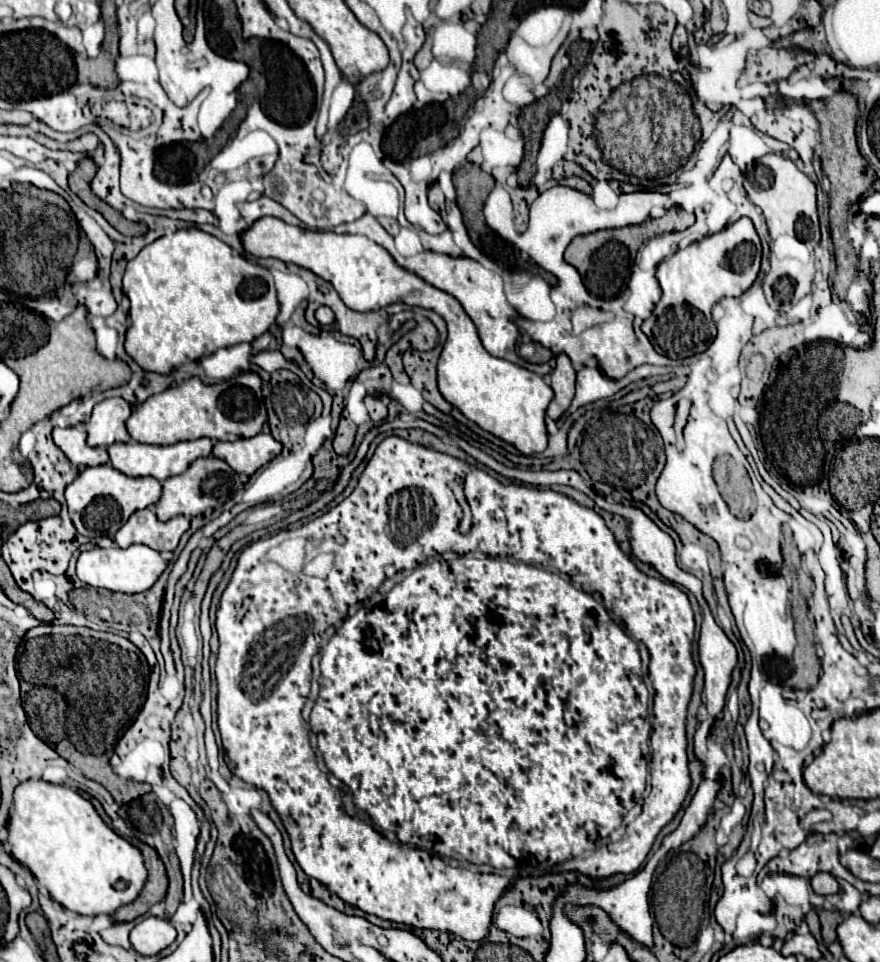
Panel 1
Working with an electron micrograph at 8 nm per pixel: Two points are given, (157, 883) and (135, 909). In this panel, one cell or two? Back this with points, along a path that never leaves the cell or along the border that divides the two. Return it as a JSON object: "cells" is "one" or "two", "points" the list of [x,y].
{"cells":"one","points":[[147,896]]}

